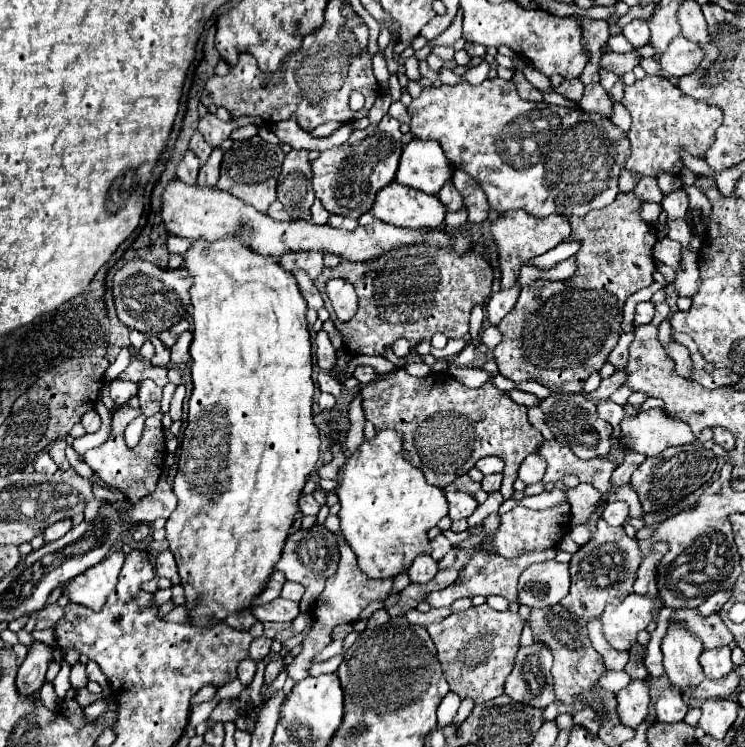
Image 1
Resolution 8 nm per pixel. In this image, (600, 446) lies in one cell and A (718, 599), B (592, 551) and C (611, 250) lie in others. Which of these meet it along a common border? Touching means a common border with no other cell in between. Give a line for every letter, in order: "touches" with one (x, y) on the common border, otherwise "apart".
A: apart
B: apart
C: touches (566, 392)

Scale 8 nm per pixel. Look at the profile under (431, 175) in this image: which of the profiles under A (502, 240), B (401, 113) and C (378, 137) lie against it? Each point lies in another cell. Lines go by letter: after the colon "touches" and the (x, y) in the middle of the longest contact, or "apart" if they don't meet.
A: apart
B: apart
C: touches (398, 163)

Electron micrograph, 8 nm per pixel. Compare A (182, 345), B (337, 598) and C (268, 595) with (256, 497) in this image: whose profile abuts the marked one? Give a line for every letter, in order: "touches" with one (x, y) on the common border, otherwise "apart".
A: touches (190, 345)
B: apart
C: touches (264, 588)

